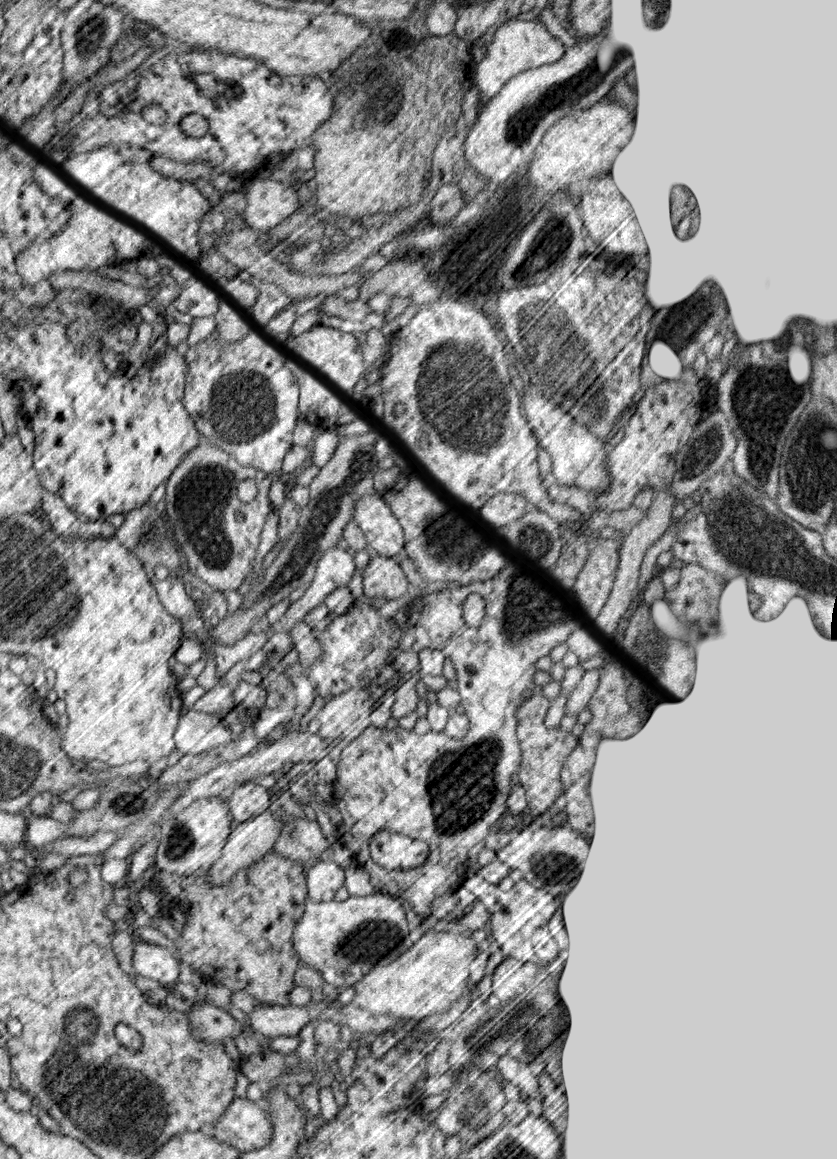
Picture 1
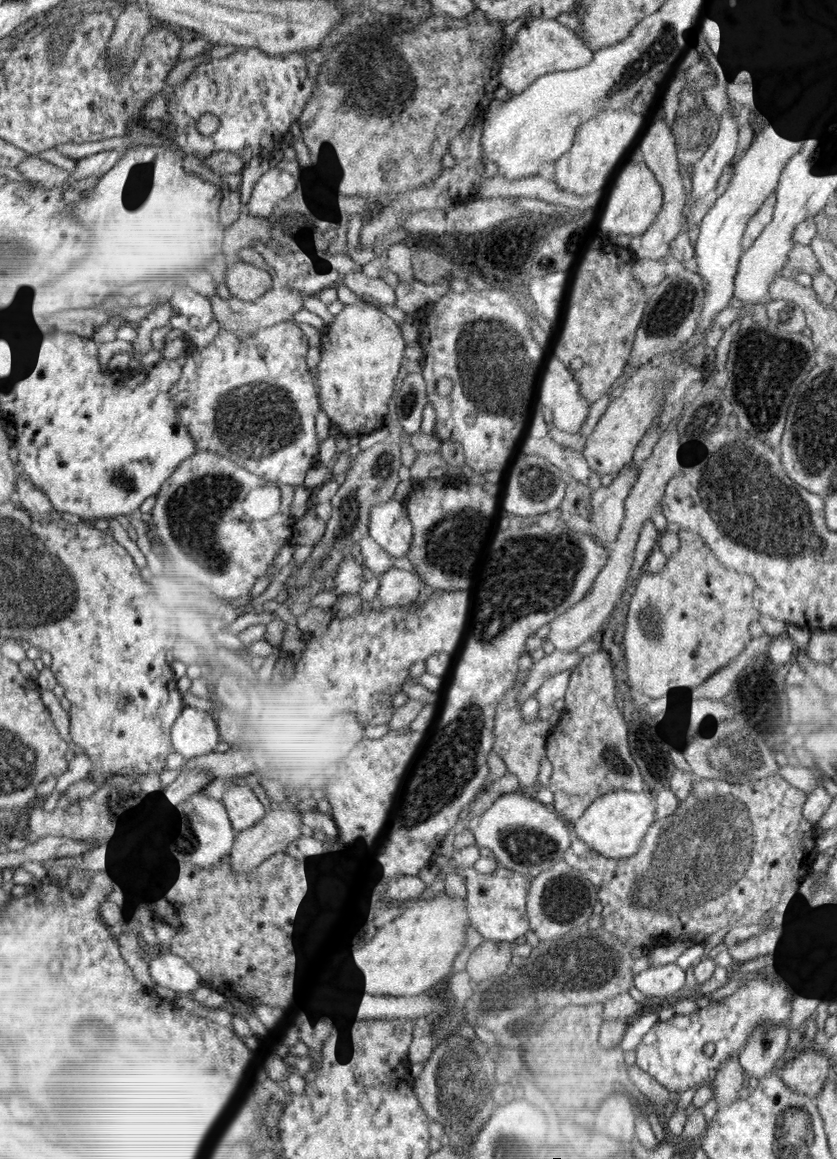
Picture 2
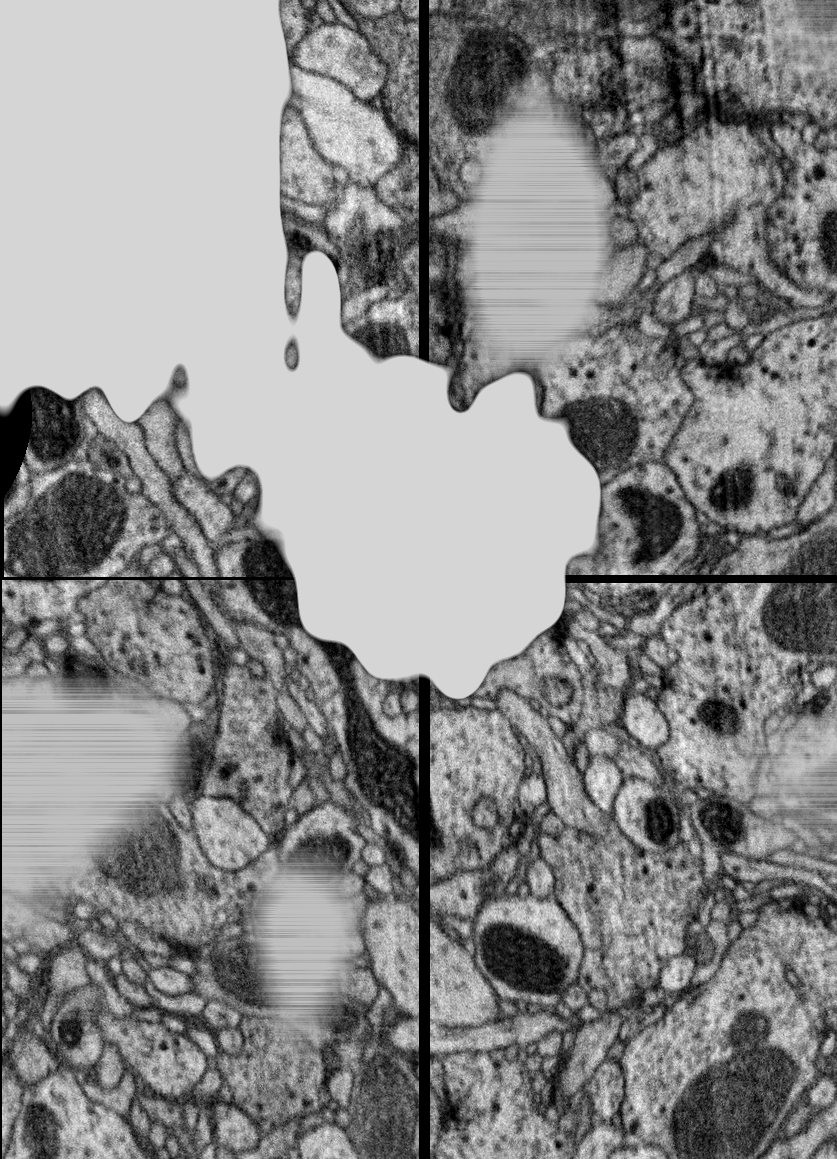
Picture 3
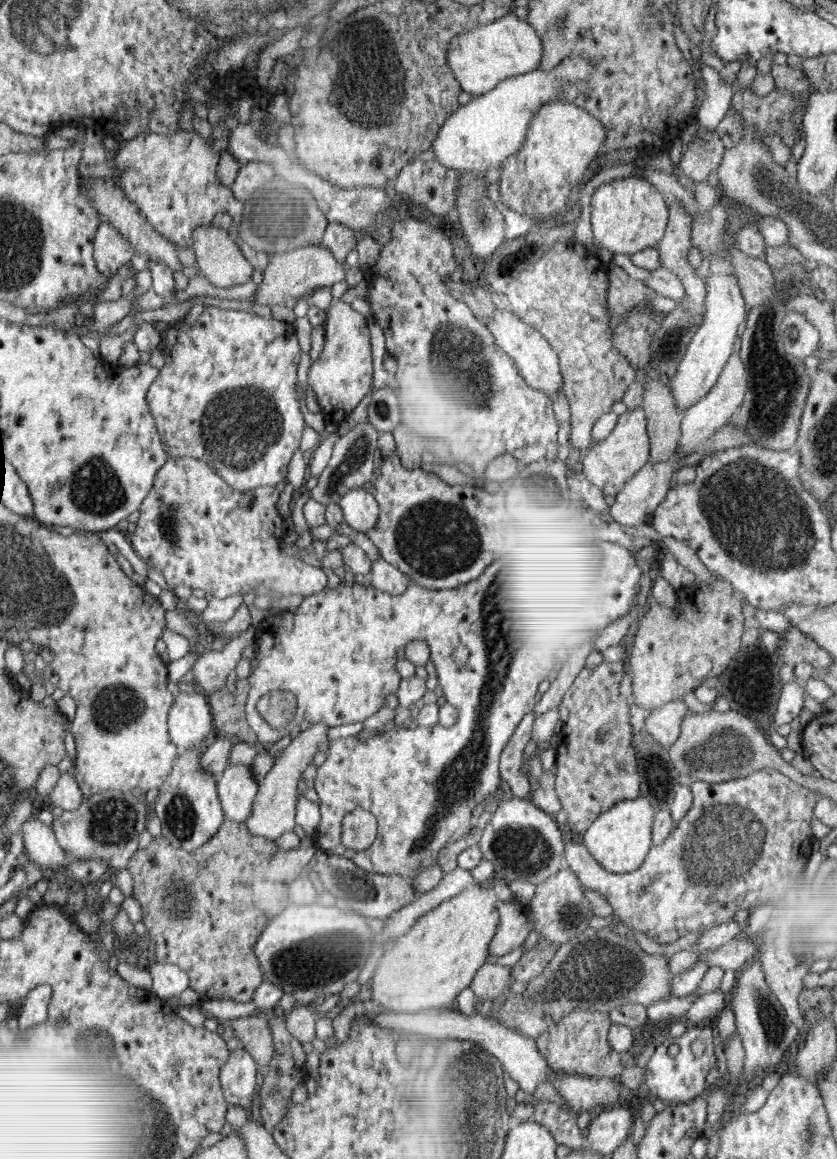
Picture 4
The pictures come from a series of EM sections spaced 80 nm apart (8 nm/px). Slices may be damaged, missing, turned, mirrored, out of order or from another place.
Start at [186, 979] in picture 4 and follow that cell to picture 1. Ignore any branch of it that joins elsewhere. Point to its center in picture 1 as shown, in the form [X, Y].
[152, 961]

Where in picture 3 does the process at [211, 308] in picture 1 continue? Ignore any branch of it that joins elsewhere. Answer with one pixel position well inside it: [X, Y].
[672, 303]

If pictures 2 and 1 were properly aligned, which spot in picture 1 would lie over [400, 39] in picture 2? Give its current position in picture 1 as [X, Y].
[395, 54]

